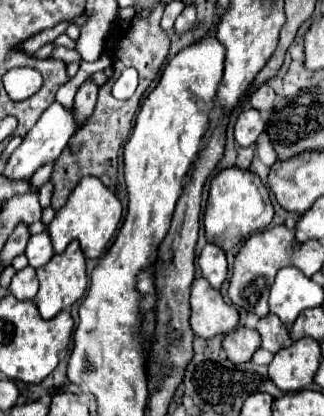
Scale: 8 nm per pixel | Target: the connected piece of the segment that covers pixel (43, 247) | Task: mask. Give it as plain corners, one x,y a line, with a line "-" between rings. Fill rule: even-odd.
46,231
30,237
28,247
26,247
26,257
28,257
28,261
30,261
30,265
34,269
46,265
54,257
54,249
52,249
52,243
50,243
50,235

